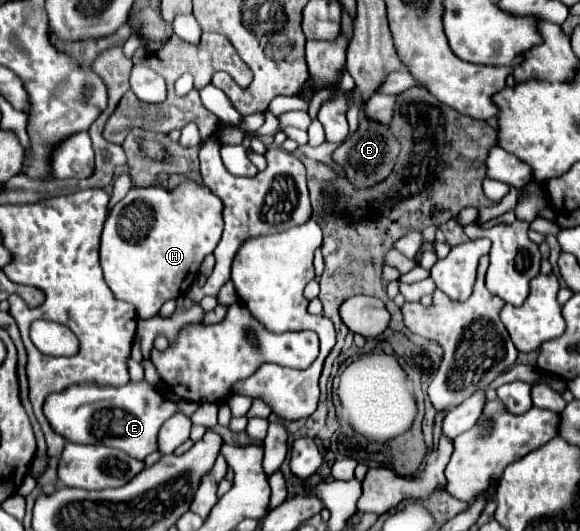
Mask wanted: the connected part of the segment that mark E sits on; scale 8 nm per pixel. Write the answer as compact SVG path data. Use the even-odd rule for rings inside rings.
M140 381L140 383L128 383L124 387L116 387L116 389L100 389L96 385L76 385L76 389L68 389L68 393L50 393L44 401L43 412L48 417L52 429L62 437L66 437L70 443L108 445L108 447L122 449L136 459L144 459L146 455L158 449L158 431L166 419L170 419L176 411L190 417L198 407L199 403L183 399L177 403L170 401L160 391L154 391L154 387L150 387L146 381Z

